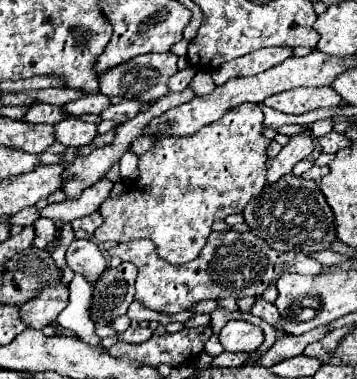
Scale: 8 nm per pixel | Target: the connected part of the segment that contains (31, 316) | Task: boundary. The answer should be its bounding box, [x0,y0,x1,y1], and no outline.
[20,281,68,327]

